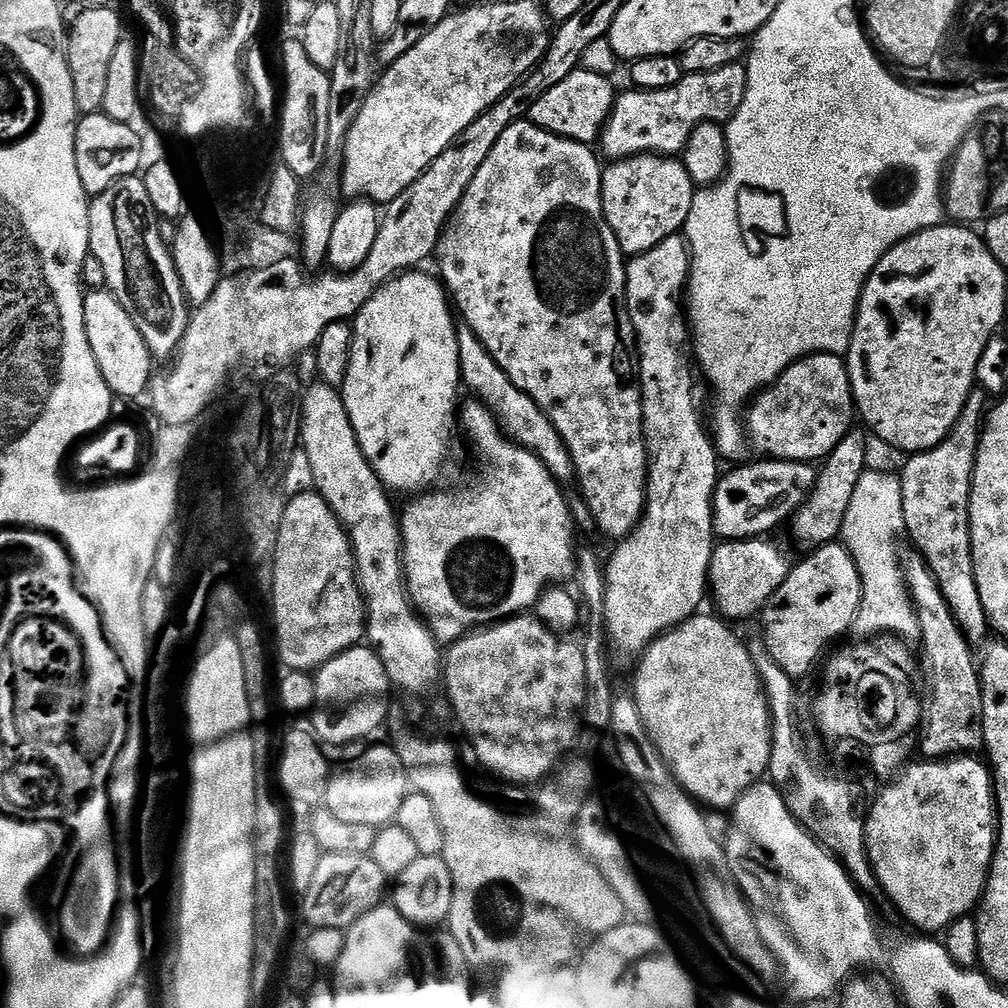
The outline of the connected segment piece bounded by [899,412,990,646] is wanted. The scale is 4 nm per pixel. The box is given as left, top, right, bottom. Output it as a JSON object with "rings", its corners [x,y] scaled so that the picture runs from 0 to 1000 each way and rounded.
{"rings":[[[953,411],[952,419],[944,424],[944,430],[934,440],[900,453],[901,461],[892,473],[897,528],[909,539],[906,540],[908,545],[915,549],[923,562],[935,585],[935,593],[938,593],[950,621],[956,626],[956,632],[961,639],[972,641],[981,634],[982,616],[974,601],[974,589],[970,589],[964,557],[964,527],[960,517],[964,471],[968,461],[964,444],[970,446],[974,428],[968,417],[976,421],[977,411]]]}

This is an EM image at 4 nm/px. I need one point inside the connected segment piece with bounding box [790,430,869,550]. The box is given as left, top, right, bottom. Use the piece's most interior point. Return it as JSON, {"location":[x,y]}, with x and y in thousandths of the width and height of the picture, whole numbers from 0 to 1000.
{"location":[813,516]}

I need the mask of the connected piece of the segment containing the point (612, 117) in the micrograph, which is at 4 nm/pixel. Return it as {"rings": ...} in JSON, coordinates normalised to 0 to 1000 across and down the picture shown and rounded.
{"rings":[[[737,63],[720,63],[707,71],[687,71],[680,74],[678,79],[669,85],[657,89],[645,89],[632,85],[624,86],[624,91],[616,90],[611,97],[611,104],[599,122],[597,140],[599,139],[598,154],[603,157],[618,157],[630,153],[653,152],[675,153],[683,146],[683,138],[687,136],[688,129],[700,119],[718,121],[726,112],[736,105],[736,97],[740,93],[742,69]]]}

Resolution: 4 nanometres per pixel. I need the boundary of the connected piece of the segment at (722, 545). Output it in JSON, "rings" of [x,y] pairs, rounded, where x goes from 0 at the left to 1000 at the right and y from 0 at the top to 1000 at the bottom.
{"rings":[[[762,534],[723,536],[711,539],[707,543],[702,562],[704,595],[710,598],[709,606],[719,616],[753,612],[760,597],[772,585],[772,581],[780,577],[784,566],[782,552],[772,541],[765,540],[764,537]]]}

